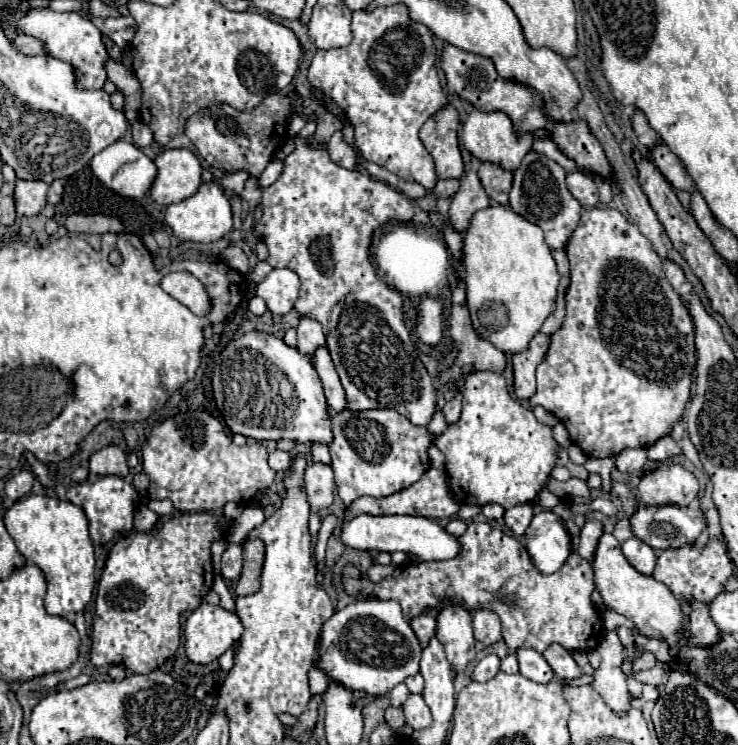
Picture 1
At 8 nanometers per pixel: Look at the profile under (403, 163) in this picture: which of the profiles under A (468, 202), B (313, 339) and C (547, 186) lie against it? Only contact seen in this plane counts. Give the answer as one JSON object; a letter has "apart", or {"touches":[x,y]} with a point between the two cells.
{"A":"apart","B":"apart","C":"apart"}

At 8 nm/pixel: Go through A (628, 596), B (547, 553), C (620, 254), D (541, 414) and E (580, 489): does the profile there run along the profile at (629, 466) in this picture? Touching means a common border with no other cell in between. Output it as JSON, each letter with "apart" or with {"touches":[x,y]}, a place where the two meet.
{"A":"apart","B":"apart","C":{"touches":[630,447]},"D":"apart","E":"apart"}

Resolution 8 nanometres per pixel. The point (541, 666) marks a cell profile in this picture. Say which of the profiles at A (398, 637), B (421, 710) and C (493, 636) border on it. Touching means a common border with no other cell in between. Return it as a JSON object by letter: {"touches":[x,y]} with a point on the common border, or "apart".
{"A":"apart","B":"apart","C":"apart"}

